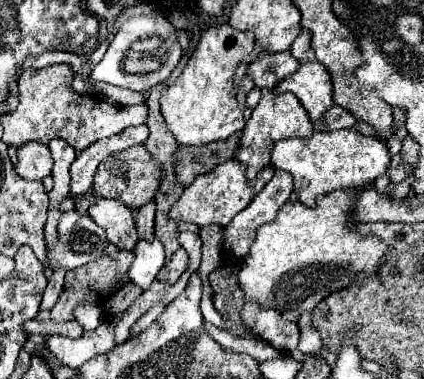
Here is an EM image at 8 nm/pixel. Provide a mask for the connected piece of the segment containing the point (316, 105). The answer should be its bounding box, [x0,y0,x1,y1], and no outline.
[274,62,332,120]

